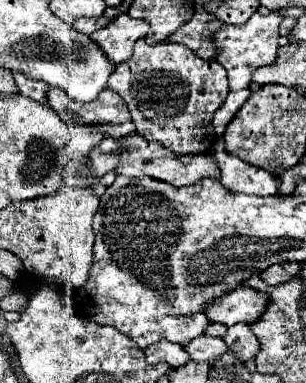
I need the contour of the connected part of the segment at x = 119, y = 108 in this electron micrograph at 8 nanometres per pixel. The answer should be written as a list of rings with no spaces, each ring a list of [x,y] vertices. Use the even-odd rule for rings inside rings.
[[[110,88],[100,92],[98,100],[82,104],[72,100],[64,90],[48,90],[48,106],[68,124],[94,124],[100,126],[106,136],[128,136],[134,132],[134,122],[124,100]]]

